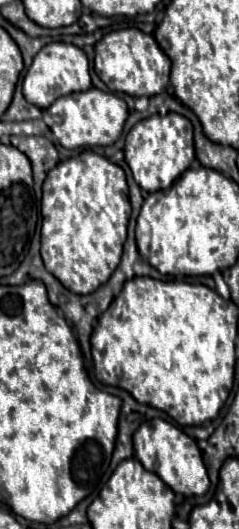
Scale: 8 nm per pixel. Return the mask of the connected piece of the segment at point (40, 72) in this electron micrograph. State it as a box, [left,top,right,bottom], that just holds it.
[23,43,91,109]

